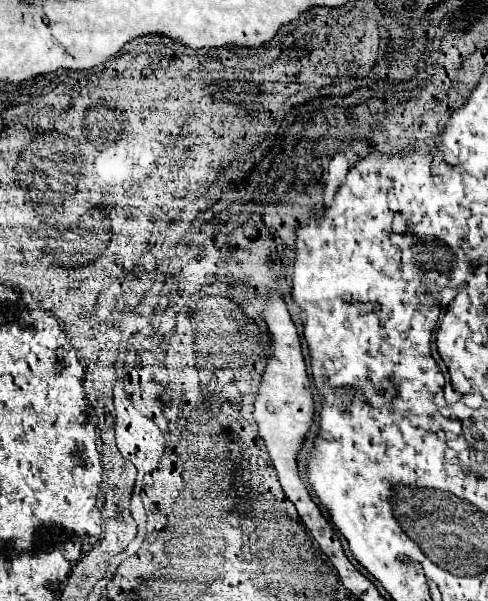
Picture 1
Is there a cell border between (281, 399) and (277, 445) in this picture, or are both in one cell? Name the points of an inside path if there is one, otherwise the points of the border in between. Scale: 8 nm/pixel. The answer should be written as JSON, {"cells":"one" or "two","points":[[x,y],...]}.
{"cells":"one","points":[[282,422]]}

